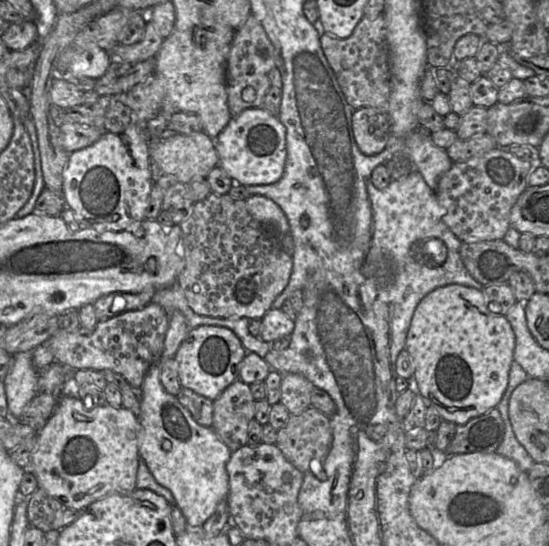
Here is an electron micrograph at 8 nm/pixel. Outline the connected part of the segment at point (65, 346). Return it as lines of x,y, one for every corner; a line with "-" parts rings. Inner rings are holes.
150,302
141,309
98,321
93,329
80,327
75,332
68,332
60,328
46,344
55,361
73,370
112,370
122,375
131,386
141,388
146,373
162,356
168,326
167,312
160,305

